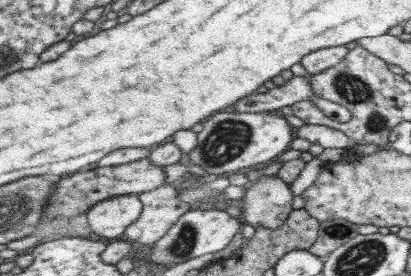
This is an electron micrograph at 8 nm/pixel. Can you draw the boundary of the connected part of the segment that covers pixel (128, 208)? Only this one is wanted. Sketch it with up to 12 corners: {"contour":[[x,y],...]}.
{"contour":[[138,195],[110,197],[90,207],[88,227],[120,238],[141,213]]}

